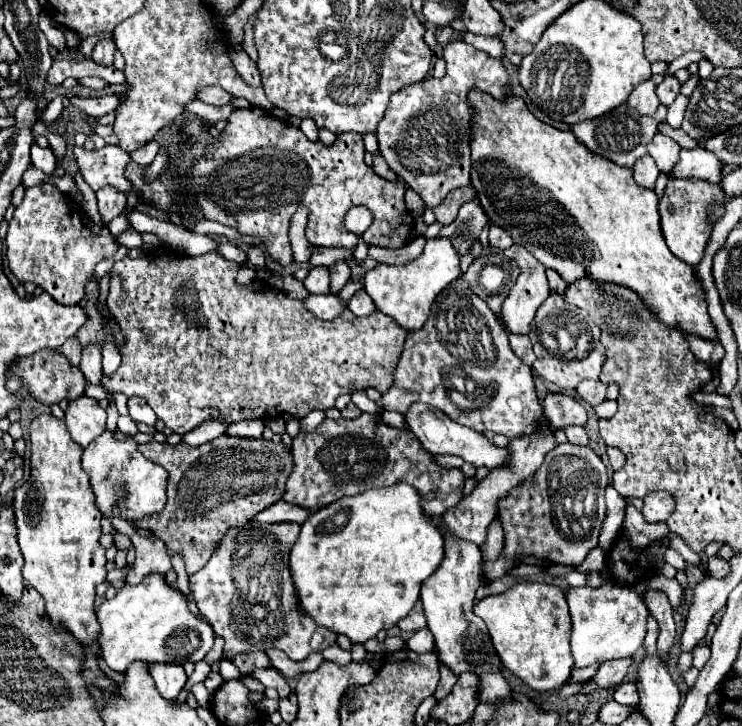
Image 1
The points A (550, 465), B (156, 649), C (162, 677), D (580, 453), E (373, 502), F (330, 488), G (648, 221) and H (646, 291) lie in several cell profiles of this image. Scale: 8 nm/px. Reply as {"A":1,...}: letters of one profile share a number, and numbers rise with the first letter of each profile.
{"A":1,"B":2,"C":3,"D":1,"E":4,"F":5,"G":6,"H":6}

